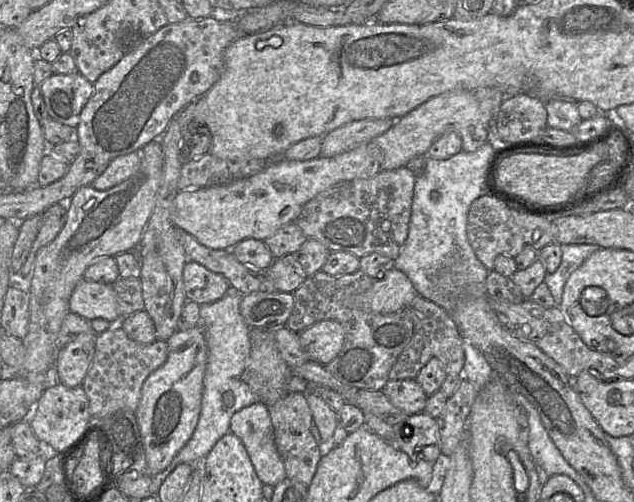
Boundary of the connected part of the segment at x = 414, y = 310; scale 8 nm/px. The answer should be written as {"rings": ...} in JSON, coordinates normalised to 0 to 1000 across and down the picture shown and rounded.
{"rings":[[[662,588],[651,598],[642,620],[651,641],[651,673],[615,735],[614,757],[656,755],[661,739],[683,711],[700,725],[705,747],[730,751],[733,725],[730,669],[705,620]]]}

